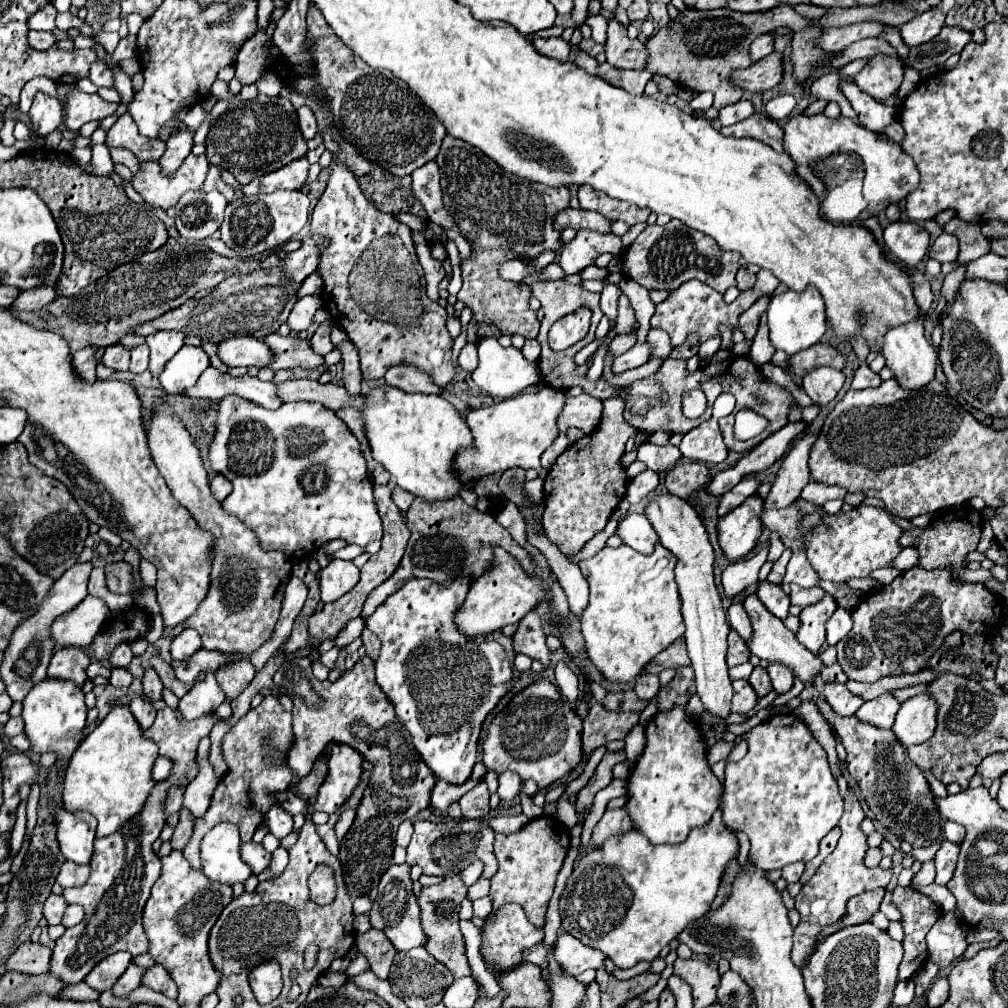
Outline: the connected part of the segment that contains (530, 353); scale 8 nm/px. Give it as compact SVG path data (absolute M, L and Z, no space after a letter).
M527 339L521 351L525 359L530 362L536 362L539 358L541 347L537 340Z

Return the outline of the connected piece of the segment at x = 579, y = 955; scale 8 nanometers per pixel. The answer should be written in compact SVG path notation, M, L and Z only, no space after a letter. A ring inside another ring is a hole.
M562 933L556 939L554 957L560 963L560 967L564 967L570 975L580 975L588 969L600 969L604 967L604 961L606 961L604 953L584 945L580 939L568 933Z

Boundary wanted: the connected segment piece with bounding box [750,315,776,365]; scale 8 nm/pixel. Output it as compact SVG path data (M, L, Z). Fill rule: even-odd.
M762 315L760 319L760 329L752 341L752 347L750 347L750 359L754 361L754 365L764 365L772 359L774 355L774 347L768 339L768 327L766 327L766 315Z

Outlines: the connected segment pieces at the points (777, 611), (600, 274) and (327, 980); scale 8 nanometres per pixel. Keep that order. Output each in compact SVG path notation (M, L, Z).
M768 579L764 581L758 581L758 591L756 591L758 599L768 607L770 613L774 613L778 619L786 619L788 617L788 607L790 607L790 601L788 601L788 595L784 593L784 589L780 585L774 585L770 583Z
M595 264L586 267L580 276L583 280L602 280L609 274L607 268L597 267Z
M326 971L322 977L320 977L320 983L322 985L332 985L332 987L340 987L348 981L348 977L344 973L334 973L334 971Z

